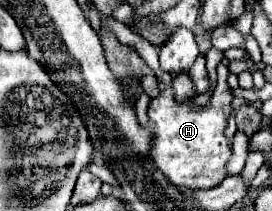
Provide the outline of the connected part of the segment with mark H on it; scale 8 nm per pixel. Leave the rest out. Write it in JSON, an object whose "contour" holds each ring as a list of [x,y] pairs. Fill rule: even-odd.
{"contour":[[[113,17],[107,19],[107,25],[122,44],[136,48],[141,58],[157,74],[159,81],[166,85],[165,90],[161,90],[161,94],[157,98],[153,98],[149,104],[149,120],[153,122],[151,160],[155,162],[155,166],[179,188],[209,190],[209,188],[219,186],[219,182],[227,176],[225,164],[231,158],[231,142],[225,138],[225,128],[227,128],[227,120],[231,116],[233,90],[227,84],[225,64],[217,66],[217,86],[211,94],[211,100],[203,108],[191,100],[181,104],[181,102],[175,102],[172,76],[160,68],[157,49]],[[223,102],[227,102],[227,118],[223,114]]]}

